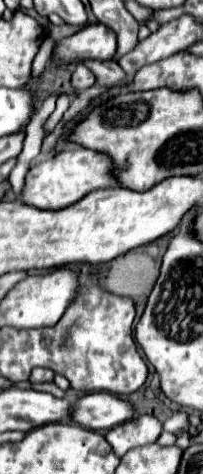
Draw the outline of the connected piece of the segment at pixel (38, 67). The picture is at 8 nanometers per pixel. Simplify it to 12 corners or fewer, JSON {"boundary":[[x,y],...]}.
{"boundary":[[42,40],[33,60],[31,78],[40,76],[51,57],[55,41]]}

